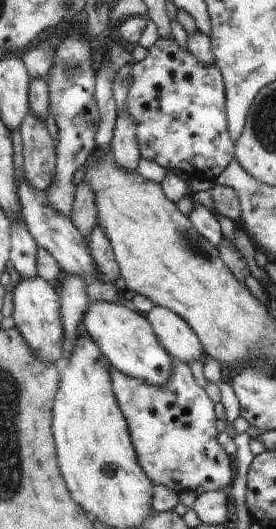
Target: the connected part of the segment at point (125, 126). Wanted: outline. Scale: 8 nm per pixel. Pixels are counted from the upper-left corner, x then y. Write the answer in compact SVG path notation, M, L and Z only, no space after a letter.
M123 109L117 115L113 137L109 144L115 163L124 170L134 172L137 169L141 154L139 153L135 124L130 113Z

